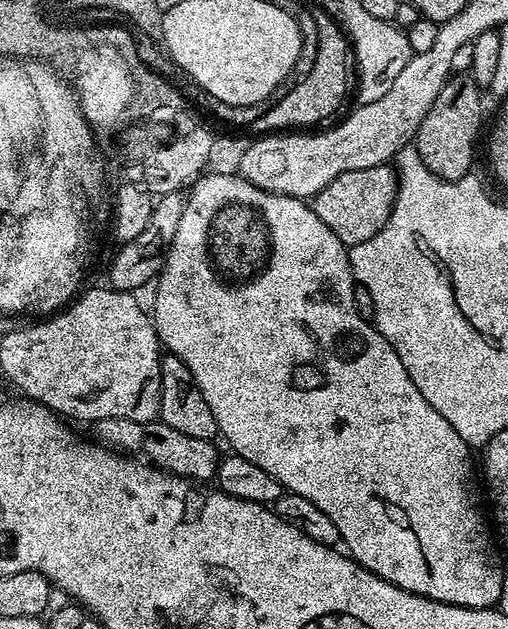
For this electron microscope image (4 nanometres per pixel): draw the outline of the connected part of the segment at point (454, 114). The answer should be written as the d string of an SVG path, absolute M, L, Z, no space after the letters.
M456 73L449 78L448 83L438 93L438 101L430 105L430 113L422 117L422 125L418 125L418 133L414 140L414 149L422 157L426 169L430 169L440 179L455 181L464 178L473 170L472 162L476 159L476 142L480 139L480 126L484 123L484 103L480 100L482 88L468 73Z

